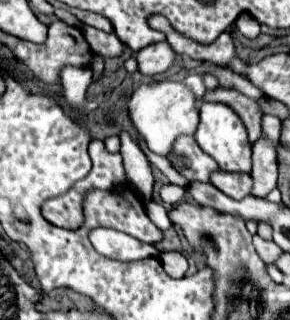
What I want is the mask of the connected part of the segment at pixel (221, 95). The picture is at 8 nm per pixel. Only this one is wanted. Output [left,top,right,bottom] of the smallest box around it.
[202,85,264,143]

